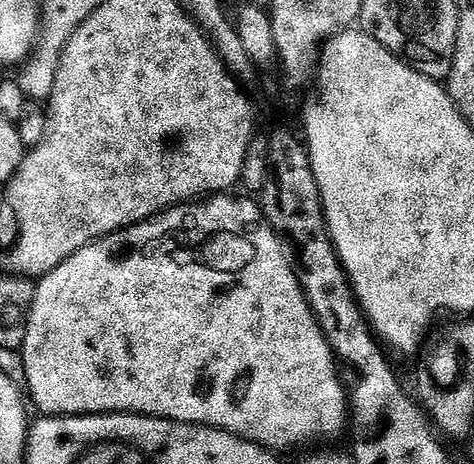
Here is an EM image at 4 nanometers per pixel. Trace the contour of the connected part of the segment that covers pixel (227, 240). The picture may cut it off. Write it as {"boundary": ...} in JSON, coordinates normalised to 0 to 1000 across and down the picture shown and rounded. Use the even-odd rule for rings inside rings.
{"boundary":[[[443,422],[432,431],[409,431],[399,440],[363,444],[340,461],[291,478],[241,504],[222,504],[203,513],[177,534],[162,539],[143,560],[135,560],[101,588],[78,601],[72,619],[72,653],[63,666],[59,716],[44,750],[49,772],[51,832],[59,858],[89,881],[97,897],[154,897],[160,892],[302,892],[314,901],[359,901],[365,909],[397,909],[405,918],[441,918],[483,935],[498,929],[527,935],[532,922],[502,922],[498,914],[468,914],[468,871],[464,849],[451,858],[435,845],[435,823],[477,823],[477,737],[485,741],[485,716],[502,716],[511,737],[527,716],[612,716],[629,741],[671,741],[667,724],[679,713],[662,685],[658,664],[637,627],[637,608],[629,599],[622,558],[584,496],[561,476],[551,442],[527,427],[477,427],[485,422]],[[451,737],[464,737],[464,797],[451,797]]]}

